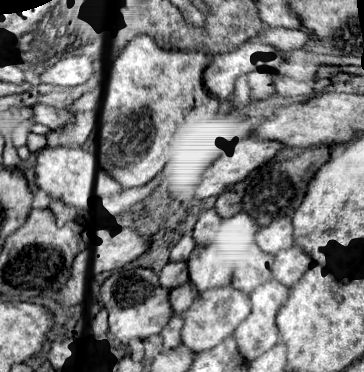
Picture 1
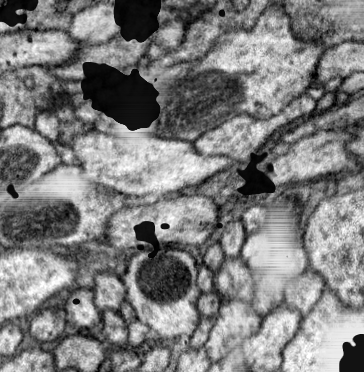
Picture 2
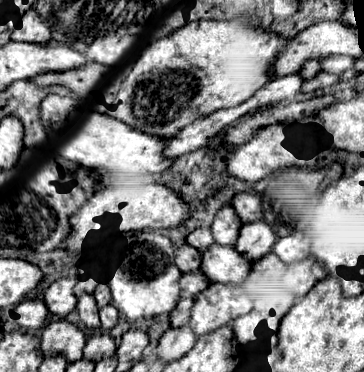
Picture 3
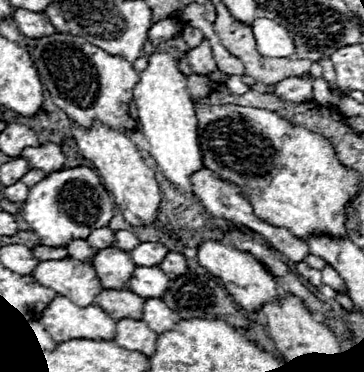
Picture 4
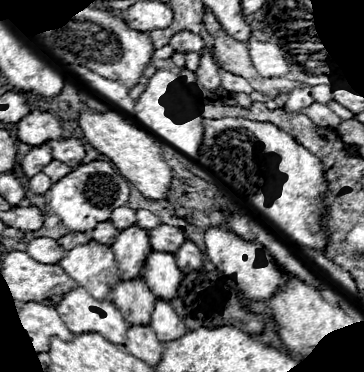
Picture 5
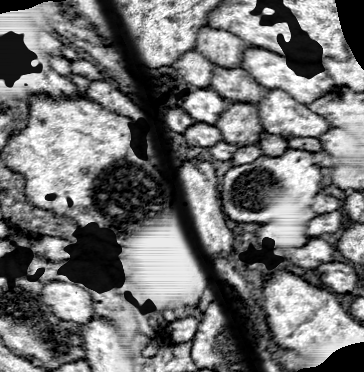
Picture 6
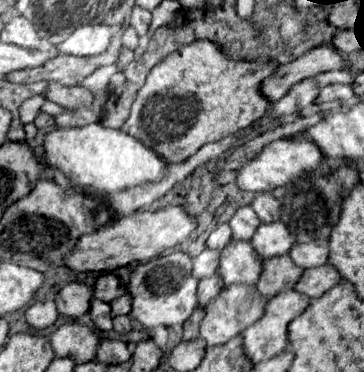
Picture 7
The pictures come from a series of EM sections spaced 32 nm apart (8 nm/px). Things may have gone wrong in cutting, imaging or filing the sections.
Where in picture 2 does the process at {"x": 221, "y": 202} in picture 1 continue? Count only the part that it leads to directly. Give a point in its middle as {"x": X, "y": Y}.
{"x": 256, "y": 217}

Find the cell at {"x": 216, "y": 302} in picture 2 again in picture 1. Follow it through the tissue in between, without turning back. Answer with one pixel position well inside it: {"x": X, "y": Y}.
{"x": 183, "y": 295}

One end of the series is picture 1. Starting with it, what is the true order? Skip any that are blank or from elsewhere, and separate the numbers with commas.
1, 7, 5, 3, 4, 6, 2

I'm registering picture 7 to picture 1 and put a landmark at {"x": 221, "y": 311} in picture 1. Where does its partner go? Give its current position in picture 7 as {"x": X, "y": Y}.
{"x": 239, "y": 307}

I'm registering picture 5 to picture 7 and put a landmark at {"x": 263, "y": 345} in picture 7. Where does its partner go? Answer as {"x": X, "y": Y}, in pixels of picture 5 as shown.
{"x": 75, "y": 312}

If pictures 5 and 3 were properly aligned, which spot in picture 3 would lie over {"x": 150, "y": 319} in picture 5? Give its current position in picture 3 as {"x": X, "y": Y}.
{"x": 285, "y": 259}

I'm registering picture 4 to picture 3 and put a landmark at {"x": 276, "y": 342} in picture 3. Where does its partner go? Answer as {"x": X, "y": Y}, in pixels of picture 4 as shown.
{"x": 66, "y": 342}

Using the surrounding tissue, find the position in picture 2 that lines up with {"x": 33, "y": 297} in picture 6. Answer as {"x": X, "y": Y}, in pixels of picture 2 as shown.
{"x": 105, "y": 1}

